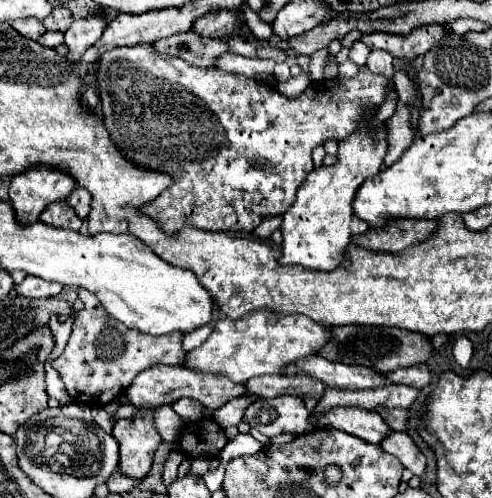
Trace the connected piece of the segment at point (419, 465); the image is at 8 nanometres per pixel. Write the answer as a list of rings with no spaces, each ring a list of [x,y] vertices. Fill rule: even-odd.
[[[391,433],[387,435],[387,439],[383,439],[381,449],[395,455],[403,467],[407,467],[413,475],[421,477],[425,471],[425,455],[415,447],[415,443],[411,441],[411,437],[407,433]]]

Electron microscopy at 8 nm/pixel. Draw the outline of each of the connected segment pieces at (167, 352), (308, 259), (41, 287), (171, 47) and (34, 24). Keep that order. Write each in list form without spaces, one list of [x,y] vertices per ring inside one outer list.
[[[85,289],[79,291],[79,299],[85,303],[85,309],[79,311],[73,319],[73,331],[67,339],[67,345],[59,357],[51,361],[51,365],[59,371],[67,393],[77,403],[87,403],[91,407],[99,407],[101,403],[109,403],[119,393],[123,393],[133,379],[157,365],[183,365],[185,363],[185,351],[181,347],[181,333],[171,335],[145,335],[141,331],[123,327],[115,317],[107,315],[103,305],[95,299],[95,295],[87,293]]]
[[[373,115],[359,119],[361,127],[339,143],[337,163],[331,167],[313,169],[297,191],[295,203],[283,215],[283,255],[281,263],[301,265],[317,271],[333,271],[343,259],[343,251],[351,243],[351,235],[369,229],[369,223],[353,215],[353,199],[359,185],[369,177],[377,175],[387,153],[387,127],[371,125]]]
[[[27,275],[23,283],[15,285],[15,291],[27,299],[47,299],[47,297],[57,297],[63,291],[63,285]]]
[[[193,31],[161,39],[161,41],[153,43],[153,47],[155,47],[155,51],[159,51],[163,55],[181,57],[187,63],[197,65],[197,67],[213,67],[217,55],[221,55],[229,49],[227,41],[193,35]]]
[[[25,19],[25,21],[13,21],[11,23],[23,37],[29,37],[29,39],[39,39],[47,29],[45,29],[45,25],[41,23],[41,21],[35,21],[35,19]]]

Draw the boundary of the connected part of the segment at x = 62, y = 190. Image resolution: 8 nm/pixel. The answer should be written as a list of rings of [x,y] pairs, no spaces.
[[[33,167],[11,179],[9,199],[15,207],[19,223],[37,223],[39,215],[55,201],[67,199],[75,189],[75,181],[49,167]]]

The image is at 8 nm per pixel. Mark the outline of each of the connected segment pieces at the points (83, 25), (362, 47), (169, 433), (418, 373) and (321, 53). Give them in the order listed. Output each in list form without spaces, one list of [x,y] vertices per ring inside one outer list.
[[[95,5],[95,15],[87,19],[77,19],[73,25],[65,31],[65,45],[69,47],[67,57],[71,61],[77,61],[103,33],[103,27],[107,27],[109,19],[105,17],[105,7]]]
[[[355,41],[355,43],[353,43],[353,47],[351,47],[351,53],[349,53],[349,59],[351,59],[355,65],[363,67],[363,65],[365,65],[365,61],[367,61],[367,55],[369,55],[369,47],[367,47],[365,43]]]
[[[163,405],[163,407],[157,407],[157,409],[155,409],[155,427],[159,429],[163,441],[173,443],[173,441],[179,437],[179,431],[181,431],[181,427],[183,427],[183,421],[181,421],[181,417],[173,411],[171,405]]]
[[[415,365],[415,367],[407,367],[407,369],[383,373],[383,377],[389,383],[395,383],[395,385],[407,385],[407,387],[423,389],[425,385],[429,385],[431,373],[429,373],[429,369],[425,365]]]
[[[327,48],[320,49],[310,55],[309,75],[312,81],[321,81],[324,78],[324,67],[328,56]]]

